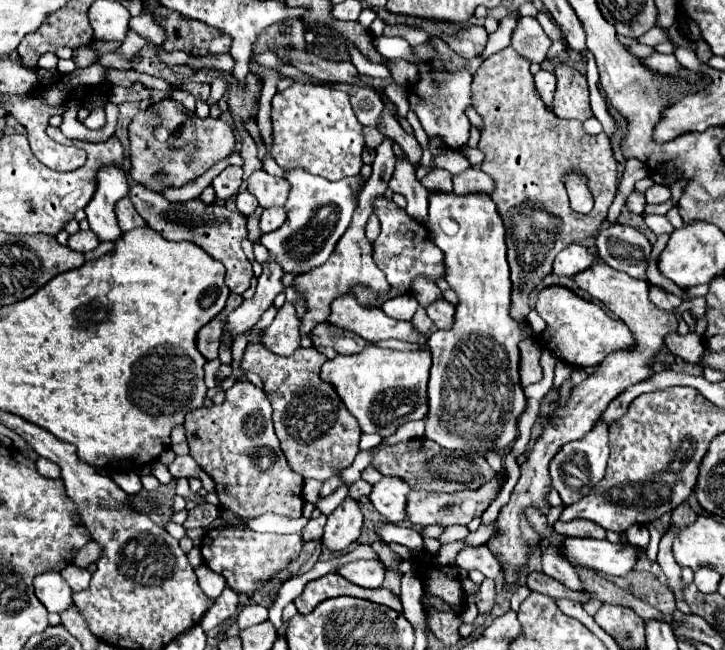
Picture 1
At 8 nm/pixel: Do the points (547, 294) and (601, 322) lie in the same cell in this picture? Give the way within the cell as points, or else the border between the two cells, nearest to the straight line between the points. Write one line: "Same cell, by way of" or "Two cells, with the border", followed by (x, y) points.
Same cell, by way of (586, 318)

